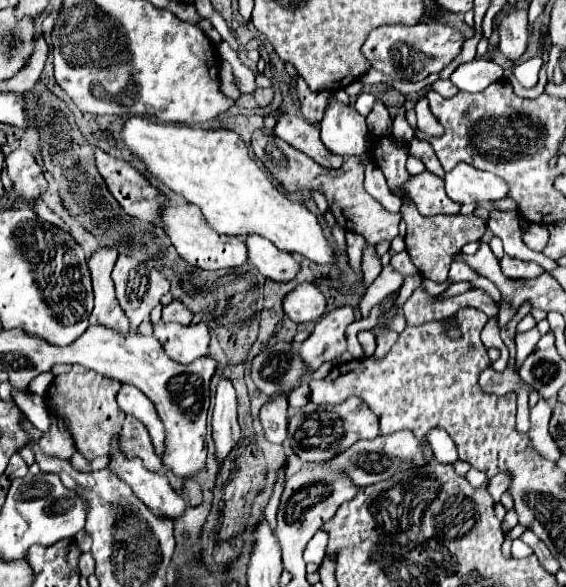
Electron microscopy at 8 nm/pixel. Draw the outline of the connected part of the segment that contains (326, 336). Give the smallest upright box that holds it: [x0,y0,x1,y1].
[300,308,356,370]

